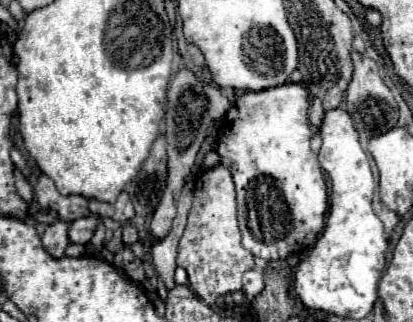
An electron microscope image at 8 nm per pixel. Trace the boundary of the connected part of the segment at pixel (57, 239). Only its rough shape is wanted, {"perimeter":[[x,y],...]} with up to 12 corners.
{"perimeter":[[69,222],[49,224],[41,236],[45,250],[61,258],[69,244]]}

